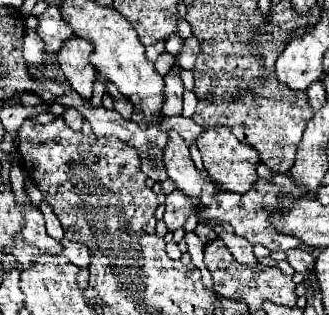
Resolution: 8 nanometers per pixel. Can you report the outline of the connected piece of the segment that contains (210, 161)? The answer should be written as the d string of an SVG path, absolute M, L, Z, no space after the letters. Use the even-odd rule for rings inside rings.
M207 128L201 132L195 144L201 152L207 174L221 190L235 192L235 194L245 194L247 190L251 190L251 186L257 180L255 166L259 164L259 154L249 144L239 142L229 128Z

